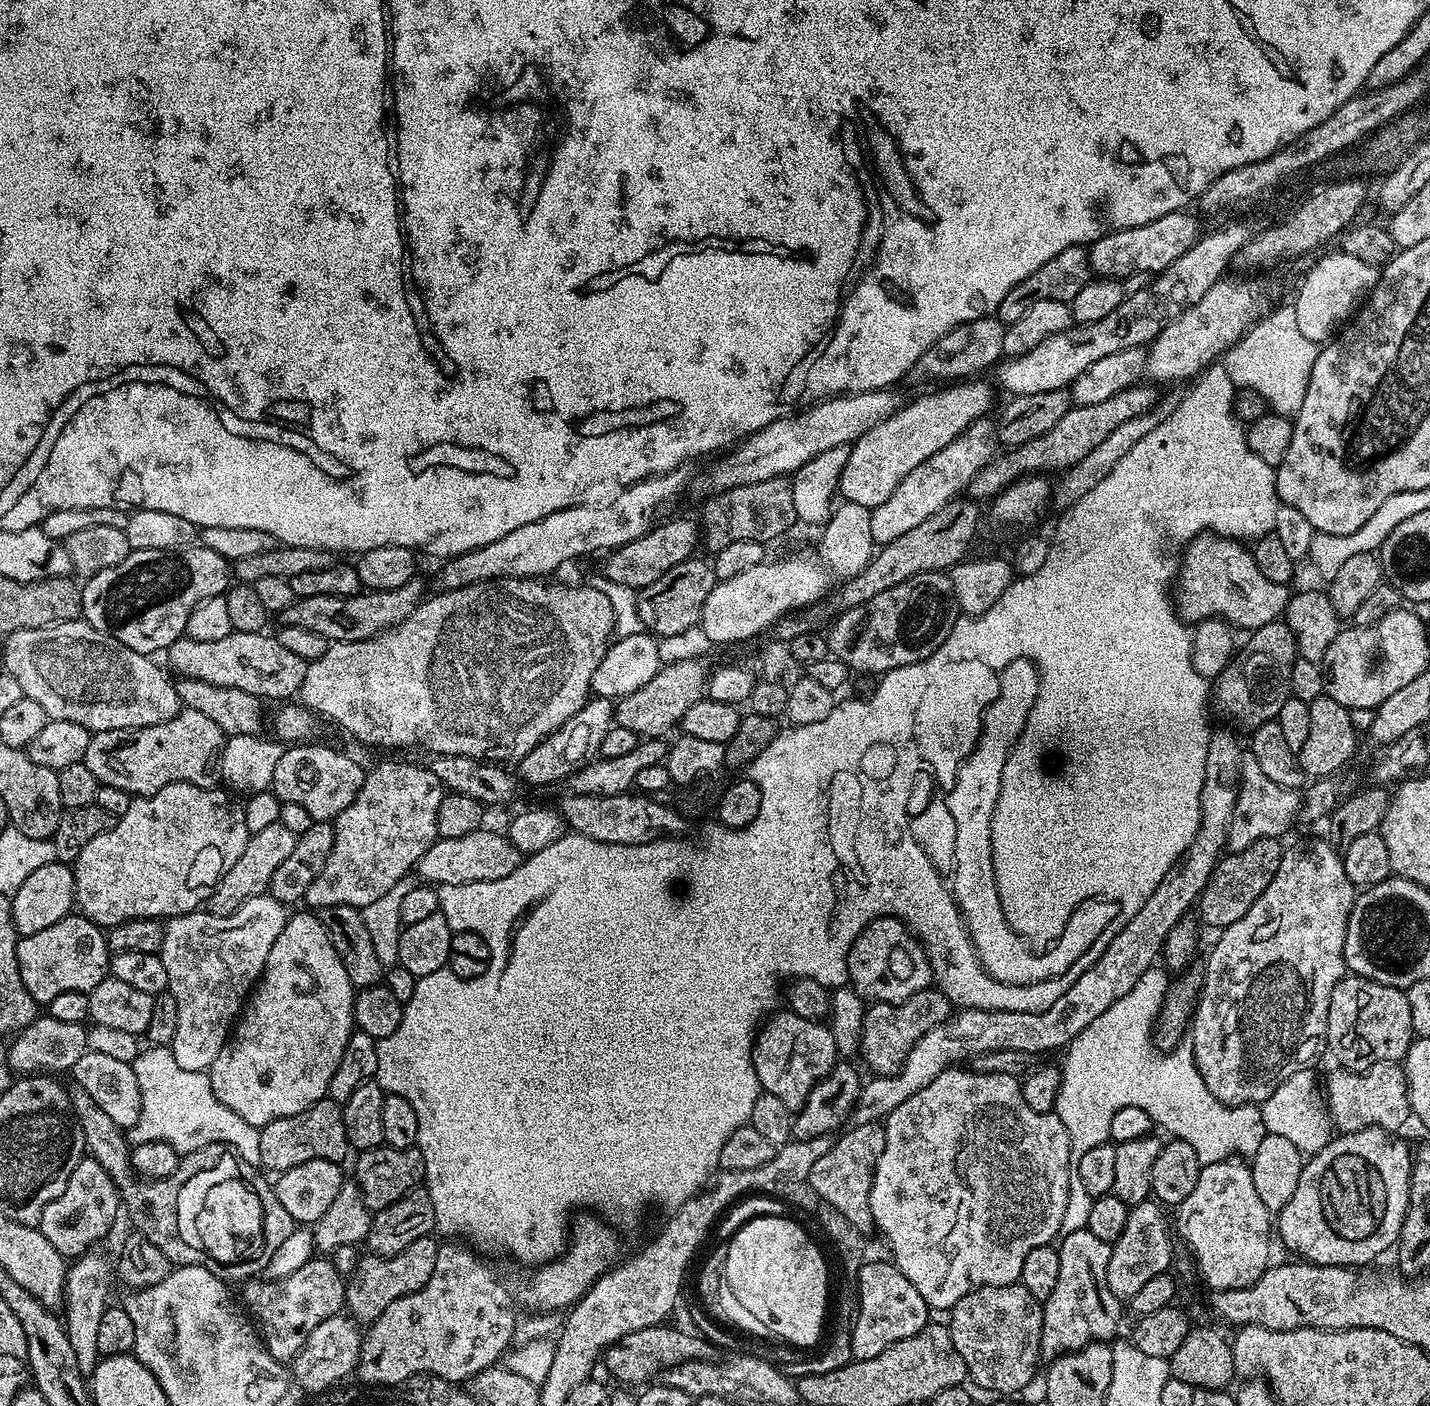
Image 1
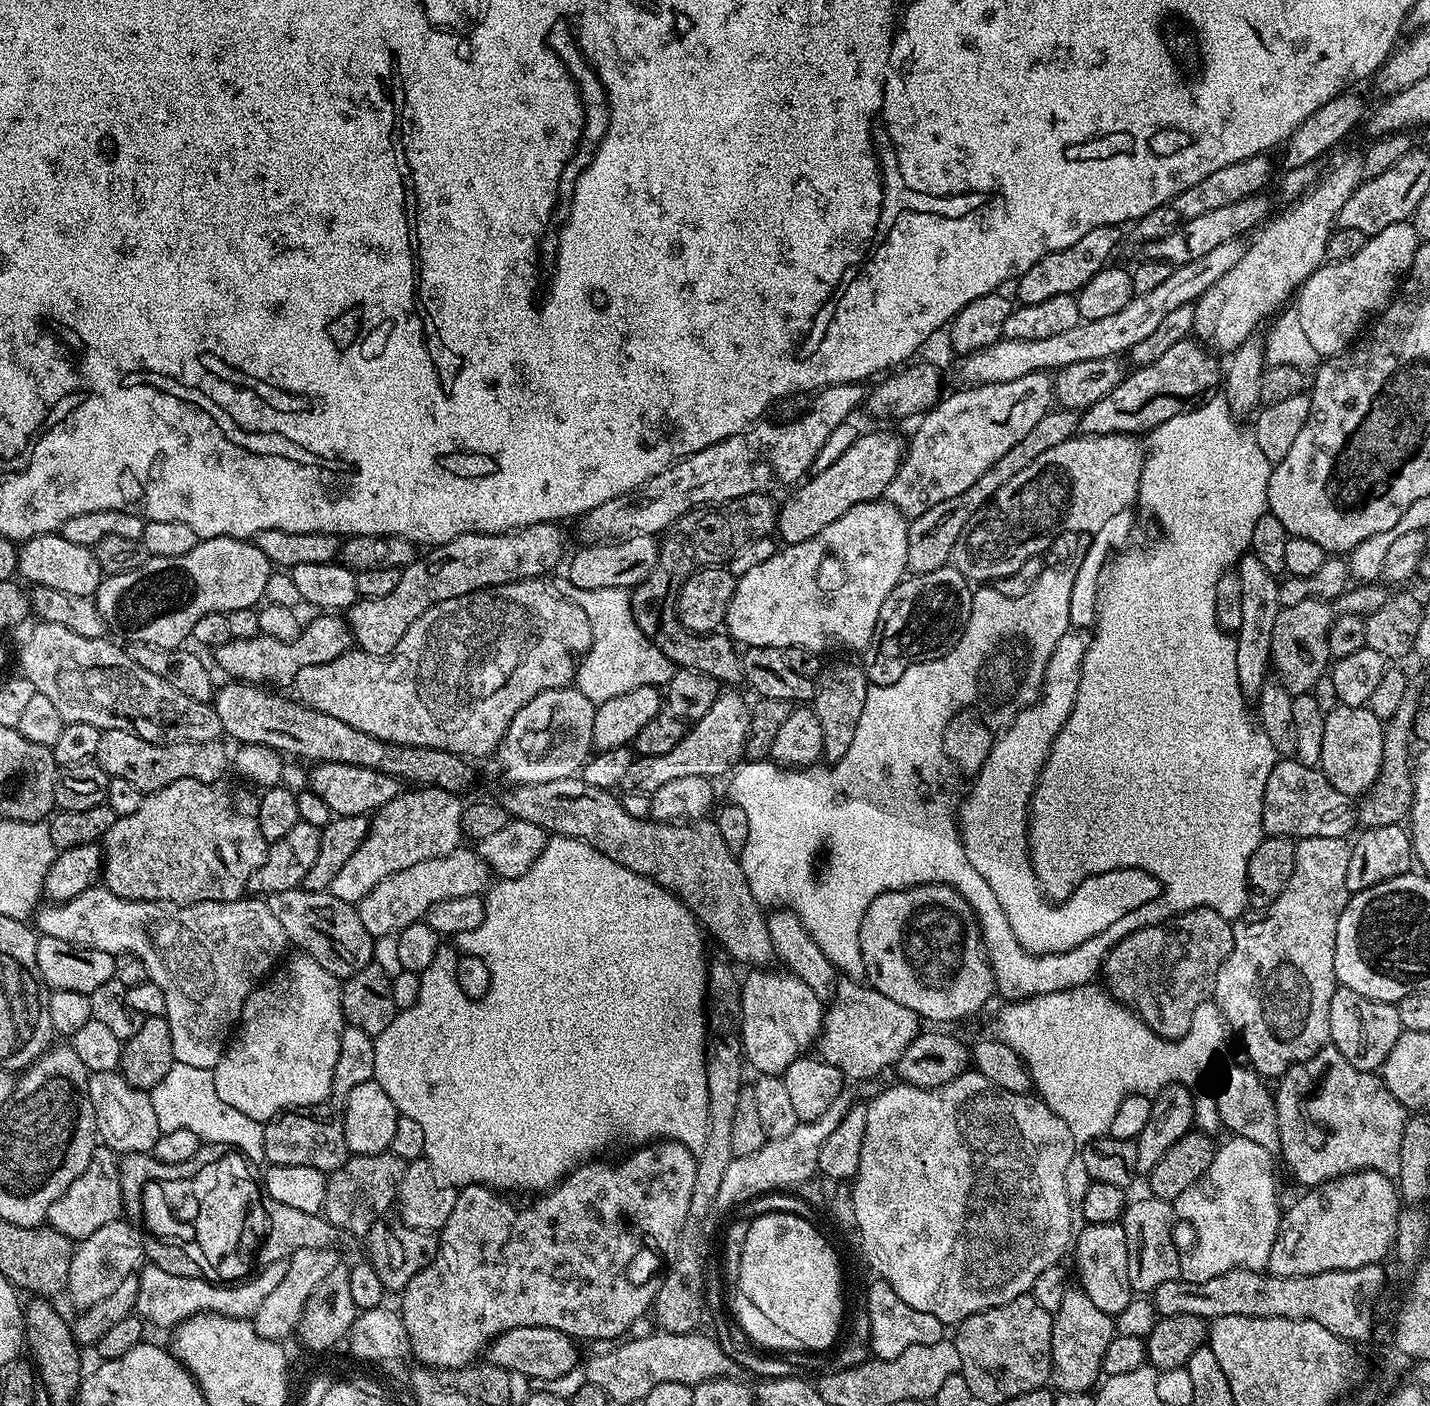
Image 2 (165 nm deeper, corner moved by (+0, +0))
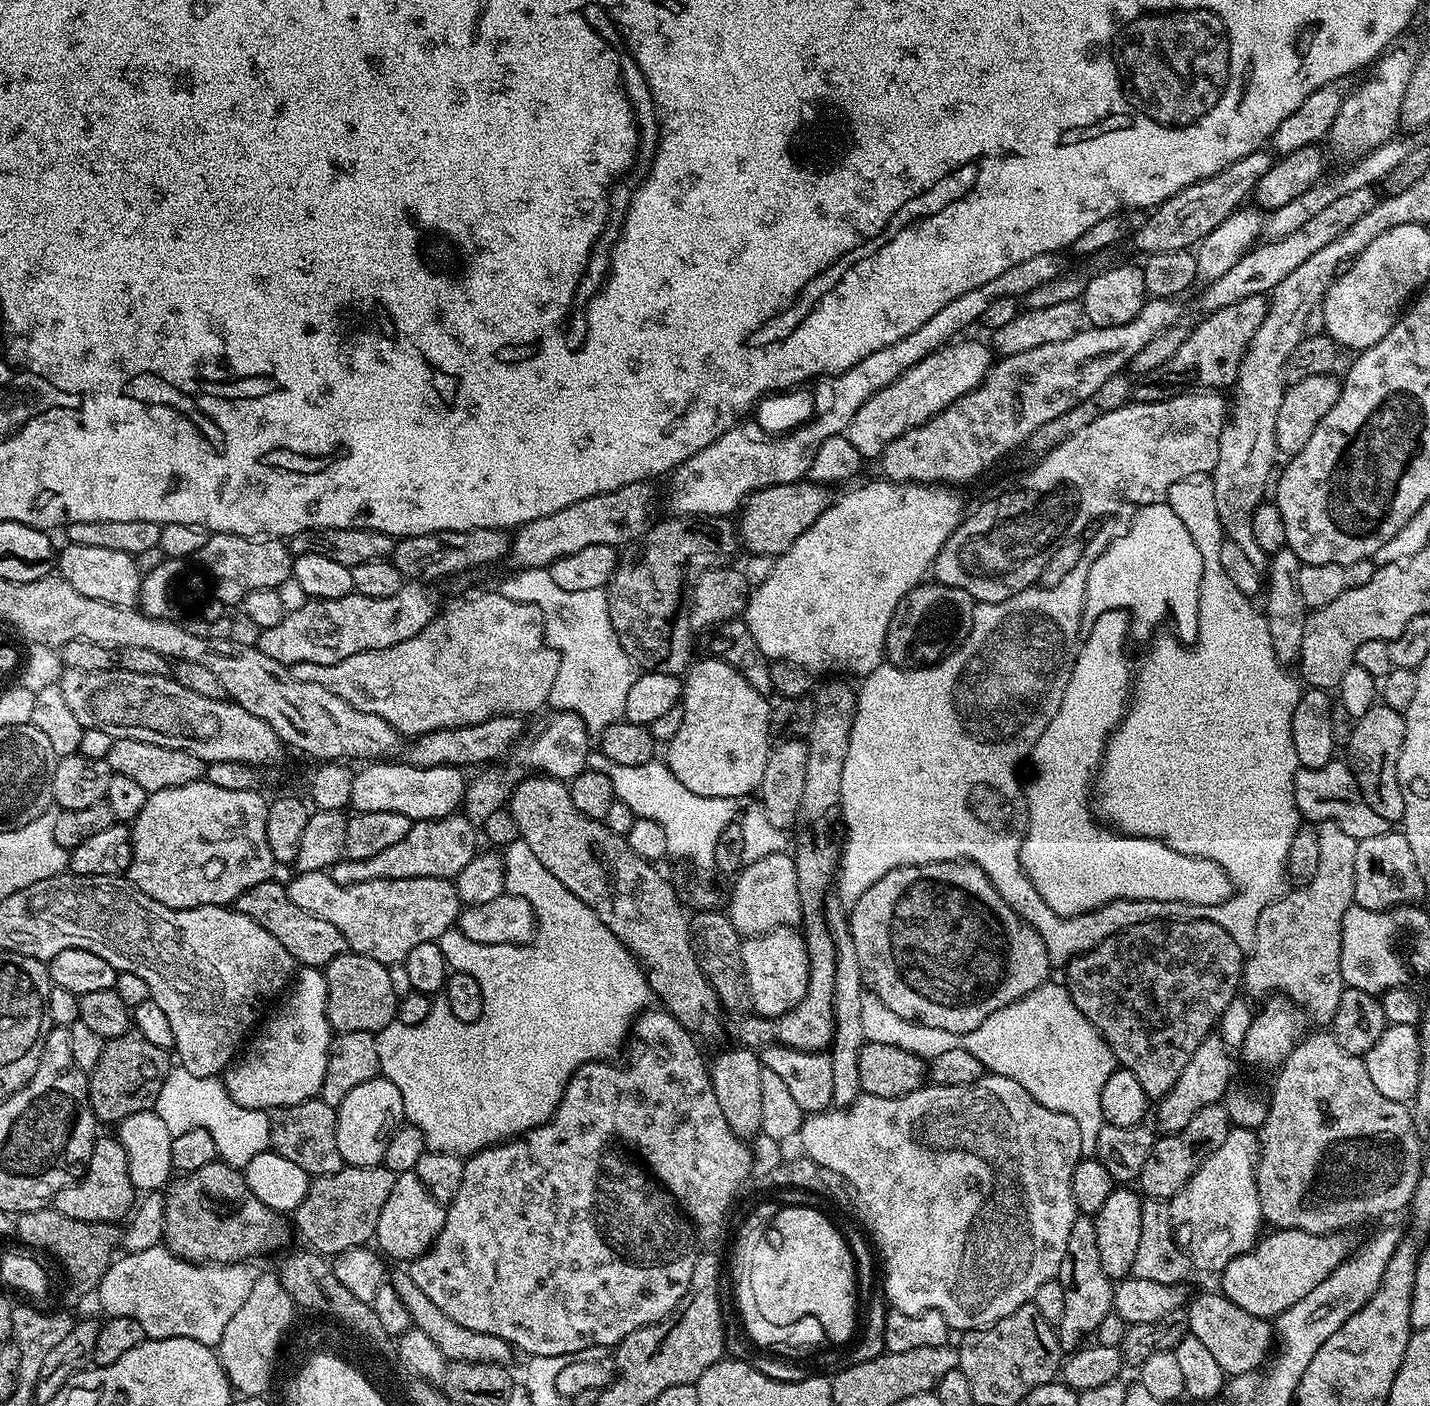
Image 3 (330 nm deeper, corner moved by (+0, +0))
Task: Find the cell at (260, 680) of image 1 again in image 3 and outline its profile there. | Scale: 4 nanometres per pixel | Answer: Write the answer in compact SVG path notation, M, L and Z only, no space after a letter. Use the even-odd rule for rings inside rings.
M408 582L390 598L366 598L355 594L333 600L310 598L302 610L285 612L278 626L261 628L256 647L266 654L266 658L291 666L302 662L333 664L354 654L398 646L398 642L414 638L414 634L421 632L437 616L436 596L432 590Z

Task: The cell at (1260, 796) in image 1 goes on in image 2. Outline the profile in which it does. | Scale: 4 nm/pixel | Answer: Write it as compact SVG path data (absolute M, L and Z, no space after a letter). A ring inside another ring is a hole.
M1295 758L1277 759L1274 770L1268 772L1266 778L1266 794L1264 795L1264 830L1268 836L1287 836L1296 840L1306 838L1344 838L1348 831L1357 827L1358 821L1354 804L1349 797L1343 796L1320 771L1319 767L1302 766Z

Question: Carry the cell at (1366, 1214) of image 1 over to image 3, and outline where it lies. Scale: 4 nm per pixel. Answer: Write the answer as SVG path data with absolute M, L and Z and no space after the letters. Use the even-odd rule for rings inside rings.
M1282 1228L1269 1233L1256 1247L1224 1267L1218 1276L1218 1288L1225 1298L1234 1302L1234 1306L1242 1306L1246 1314L1275 1318L1290 1310L1294 1302L1306 1298L1306 1294L1310 1294L1318 1282L1331 1274L1333 1266L1345 1259L1346 1251L1340 1241L1343 1239L1315 1236L1306 1230Z

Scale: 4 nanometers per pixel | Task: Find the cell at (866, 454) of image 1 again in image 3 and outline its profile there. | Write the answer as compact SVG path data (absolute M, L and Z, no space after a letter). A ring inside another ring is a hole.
M805 478L789 484L775 484L752 493L738 512L738 536L743 547L745 544L751 555L773 558L790 550L794 541L801 534L806 534L806 530L810 530L810 526L814 526L816 519L827 510L830 503L828 492L825 485L813 484Z

